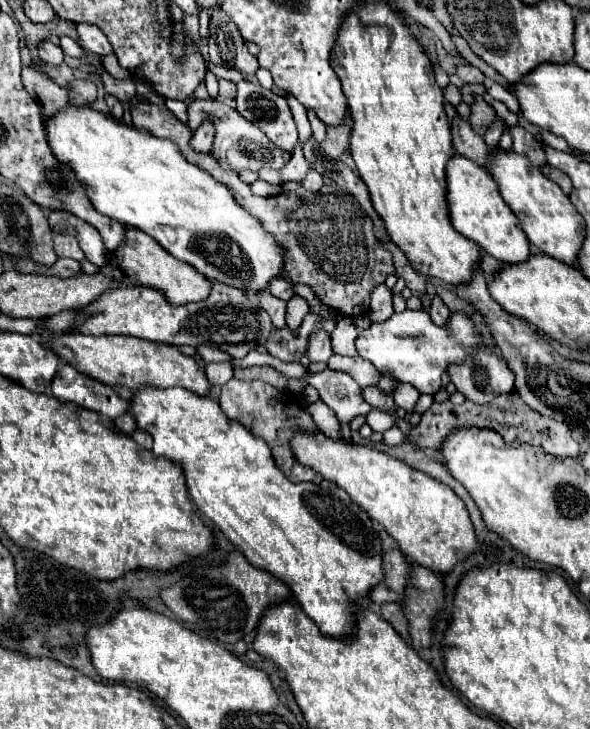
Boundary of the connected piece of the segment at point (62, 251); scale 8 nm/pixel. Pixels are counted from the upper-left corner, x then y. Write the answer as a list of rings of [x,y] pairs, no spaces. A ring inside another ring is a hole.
[[[54,232],[54,252],[56,252],[58,258],[72,258],[76,262],[86,260],[84,252],[76,244],[76,238],[74,236],[68,236],[68,234]]]

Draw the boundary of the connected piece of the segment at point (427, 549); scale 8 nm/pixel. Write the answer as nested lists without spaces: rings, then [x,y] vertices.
[[[296,432],[290,440],[290,448],[294,458],[306,466],[312,468],[314,472],[318,472],[322,478],[334,482],[336,486],[340,486],[344,492],[350,494],[350,498],[378,524],[384,526],[384,530],[396,540],[398,548],[402,550],[404,556],[408,556],[412,562],[430,568],[434,572],[450,572],[452,566],[462,560],[464,556],[468,556],[474,548],[476,548],[476,534],[472,528],[472,522],[468,518],[468,510],[464,506],[464,502],[454,494],[452,488],[448,488],[446,484],[440,484],[438,480],[434,480],[432,476],[418,472],[414,468],[410,468],[408,464],[404,464],[398,458],[392,458],[388,454],[384,454],[382,450],[370,448],[366,444],[354,444],[348,442],[344,438],[330,438],[322,432],[310,434],[310,432]]]

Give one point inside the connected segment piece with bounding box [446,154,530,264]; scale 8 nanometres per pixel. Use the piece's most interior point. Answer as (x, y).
(477, 211)

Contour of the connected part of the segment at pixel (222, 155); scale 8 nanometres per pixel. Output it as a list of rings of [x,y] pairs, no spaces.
[[[192,100],[188,104],[188,128],[192,128],[192,132],[196,132],[200,128],[200,124],[204,124],[206,120],[214,122],[214,144],[212,144],[212,156],[218,160],[220,168],[224,168],[226,172],[244,172],[244,170],[252,170],[252,172],[260,172],[262,168],[274,168],[280,170],[288,164],[290,160],[290,152],[284,152],[280,148],[276,148],[268,136],[264,136],[264,132],[260,132],[250,120],[246,120],[244,116],[240,116],[234,108],[218,102],[218,100]]]

